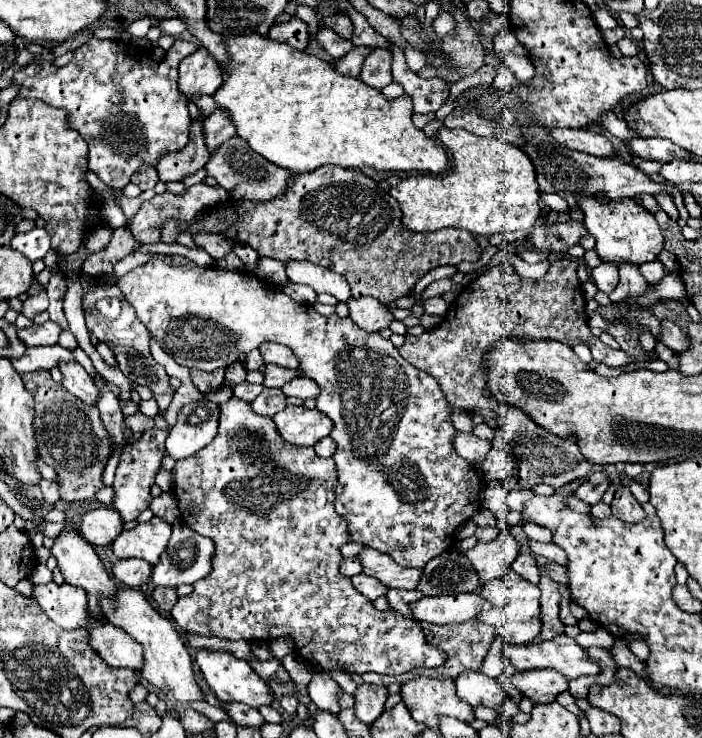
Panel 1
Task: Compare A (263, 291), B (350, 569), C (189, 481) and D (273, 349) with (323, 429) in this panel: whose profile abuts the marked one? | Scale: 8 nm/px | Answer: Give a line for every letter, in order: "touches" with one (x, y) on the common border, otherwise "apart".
A: touches (328, 417)
B: apart
C: touches (285, 439)
D: apart

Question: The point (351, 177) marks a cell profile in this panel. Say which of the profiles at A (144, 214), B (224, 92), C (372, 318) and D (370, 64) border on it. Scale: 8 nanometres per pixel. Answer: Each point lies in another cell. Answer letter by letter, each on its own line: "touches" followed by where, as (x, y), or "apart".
A: touches (178, 223)
B: touches (319, 167)
C: touches (373, 298)
D: apart

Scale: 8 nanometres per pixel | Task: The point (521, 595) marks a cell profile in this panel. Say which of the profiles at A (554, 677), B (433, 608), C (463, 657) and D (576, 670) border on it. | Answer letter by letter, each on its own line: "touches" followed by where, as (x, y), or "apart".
A: apart
B: touches (485, 600)
C: touches (487, 624)
D: touches (521, 644)

